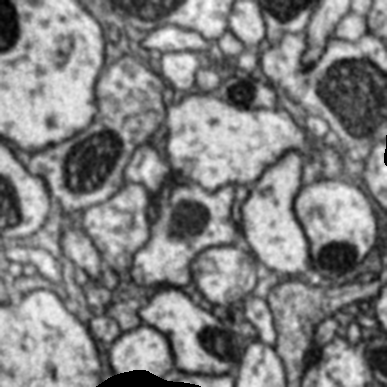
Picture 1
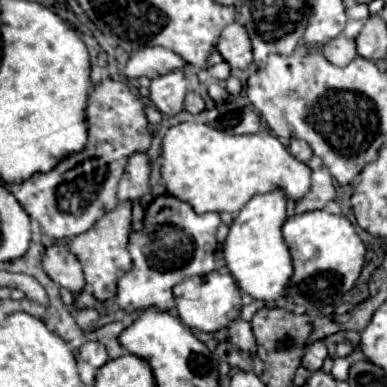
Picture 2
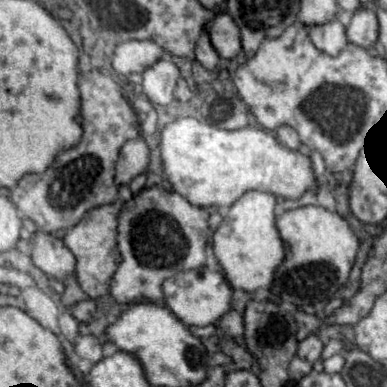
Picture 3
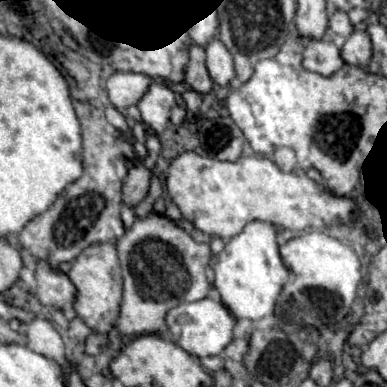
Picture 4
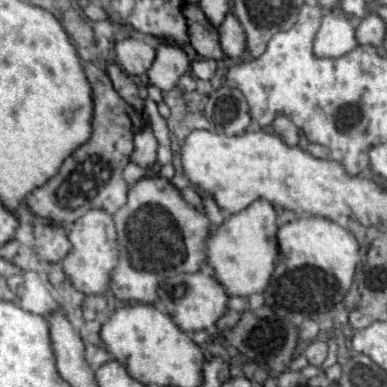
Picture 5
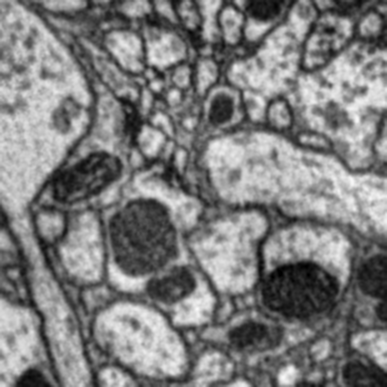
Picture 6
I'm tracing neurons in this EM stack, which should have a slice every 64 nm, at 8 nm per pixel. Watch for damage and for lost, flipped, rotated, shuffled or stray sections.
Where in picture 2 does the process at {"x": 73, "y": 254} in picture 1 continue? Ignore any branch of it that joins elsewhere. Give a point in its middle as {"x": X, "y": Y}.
{"x": 59, "y": 263}

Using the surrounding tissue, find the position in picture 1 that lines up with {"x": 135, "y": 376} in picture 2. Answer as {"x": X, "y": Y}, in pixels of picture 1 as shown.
{"x": 148, "y": 349}

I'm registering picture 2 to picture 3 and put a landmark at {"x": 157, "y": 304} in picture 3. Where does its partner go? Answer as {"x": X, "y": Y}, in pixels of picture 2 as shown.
{"x": 162, "y": 309}

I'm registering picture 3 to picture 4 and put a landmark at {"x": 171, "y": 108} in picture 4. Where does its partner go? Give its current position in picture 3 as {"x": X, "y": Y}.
{"x": 173, "y": 75}

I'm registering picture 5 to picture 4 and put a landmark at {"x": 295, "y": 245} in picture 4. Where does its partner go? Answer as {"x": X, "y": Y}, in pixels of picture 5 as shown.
{"x": 297, "y": 225}

